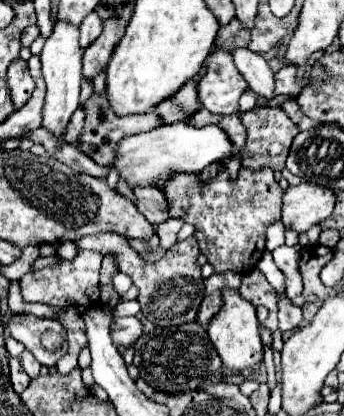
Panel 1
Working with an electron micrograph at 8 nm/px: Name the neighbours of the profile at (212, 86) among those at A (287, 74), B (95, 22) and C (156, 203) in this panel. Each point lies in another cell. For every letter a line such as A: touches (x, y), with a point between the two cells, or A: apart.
A: apart
B: apart
C: apart

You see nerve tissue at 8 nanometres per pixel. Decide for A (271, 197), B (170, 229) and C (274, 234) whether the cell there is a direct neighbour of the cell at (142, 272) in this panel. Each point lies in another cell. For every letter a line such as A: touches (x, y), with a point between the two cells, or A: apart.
A: touches (197, 243)
B: touches (162, 256)
C: apart

